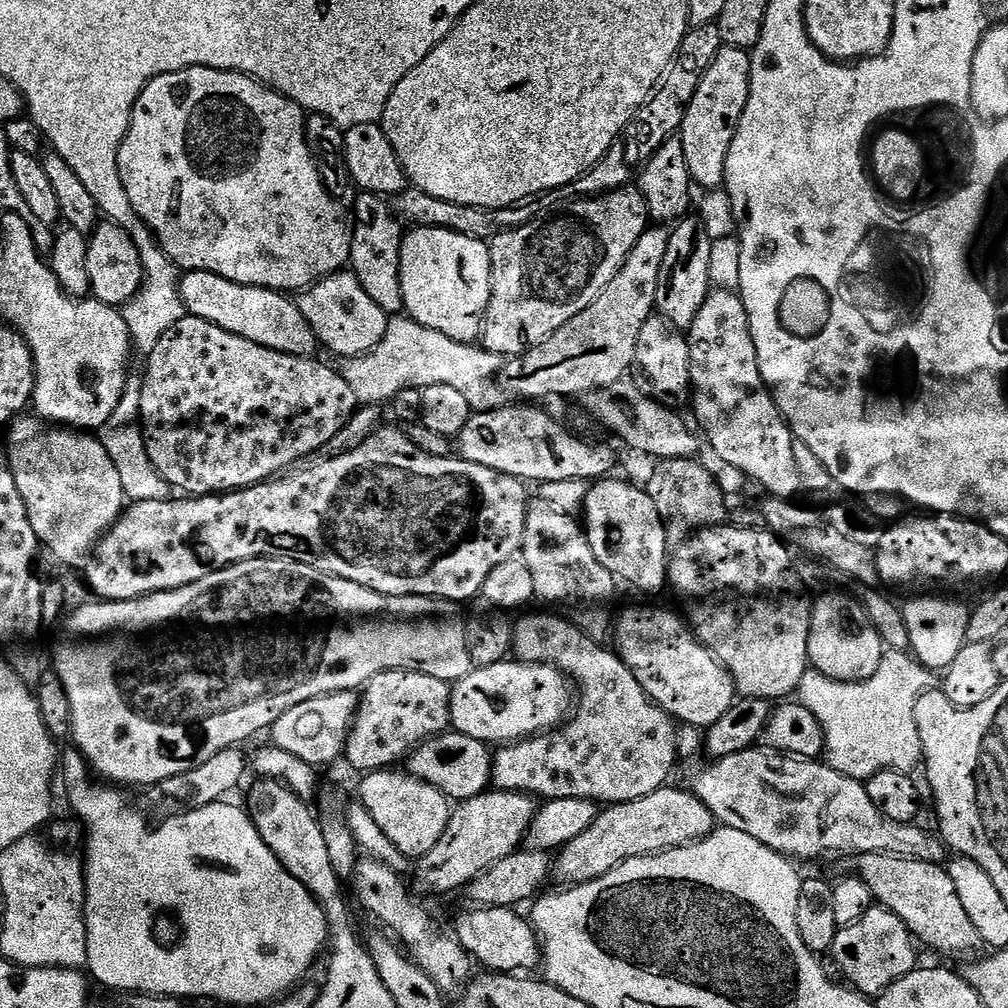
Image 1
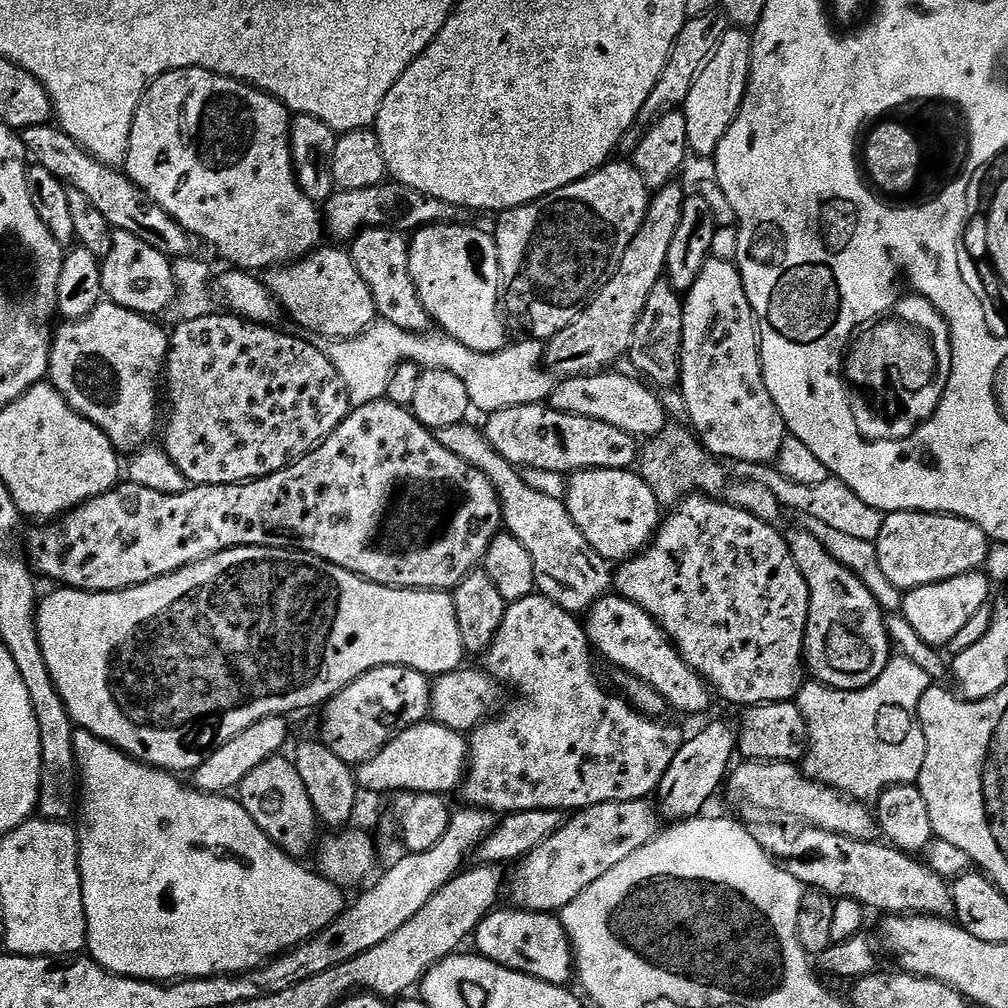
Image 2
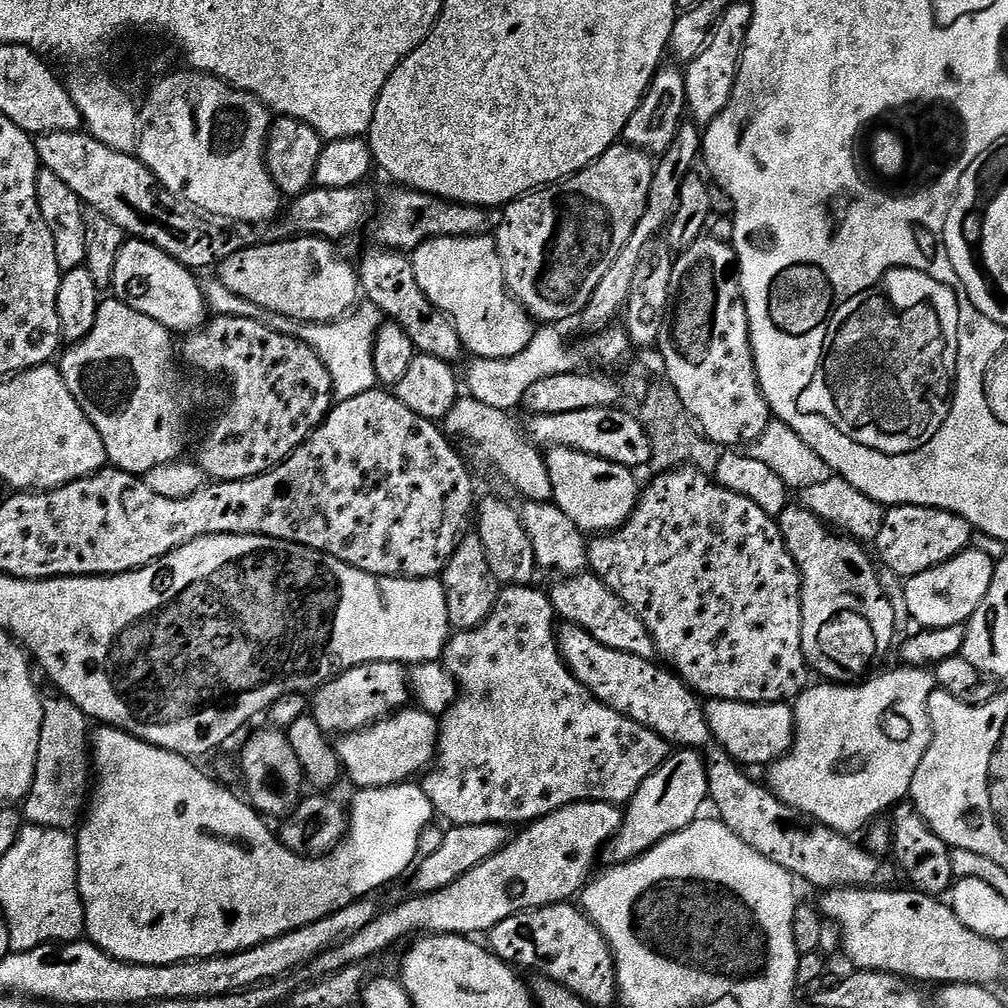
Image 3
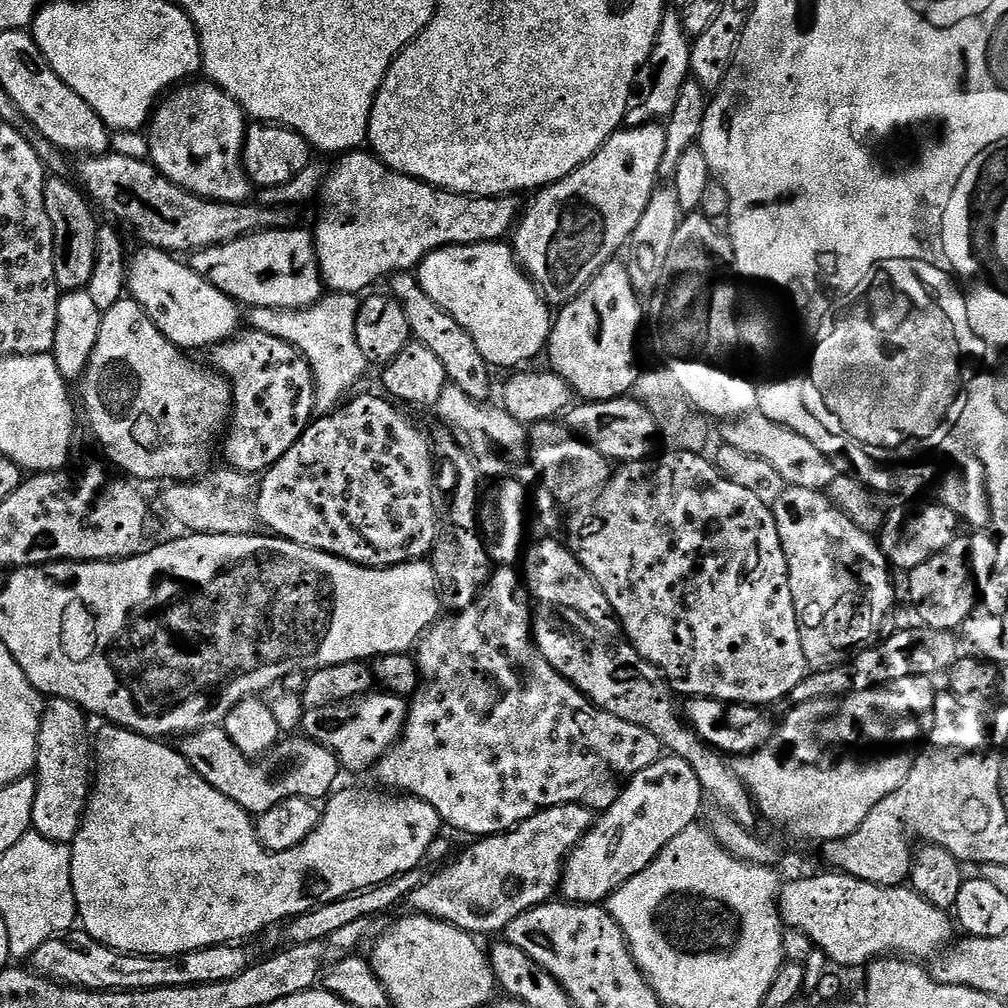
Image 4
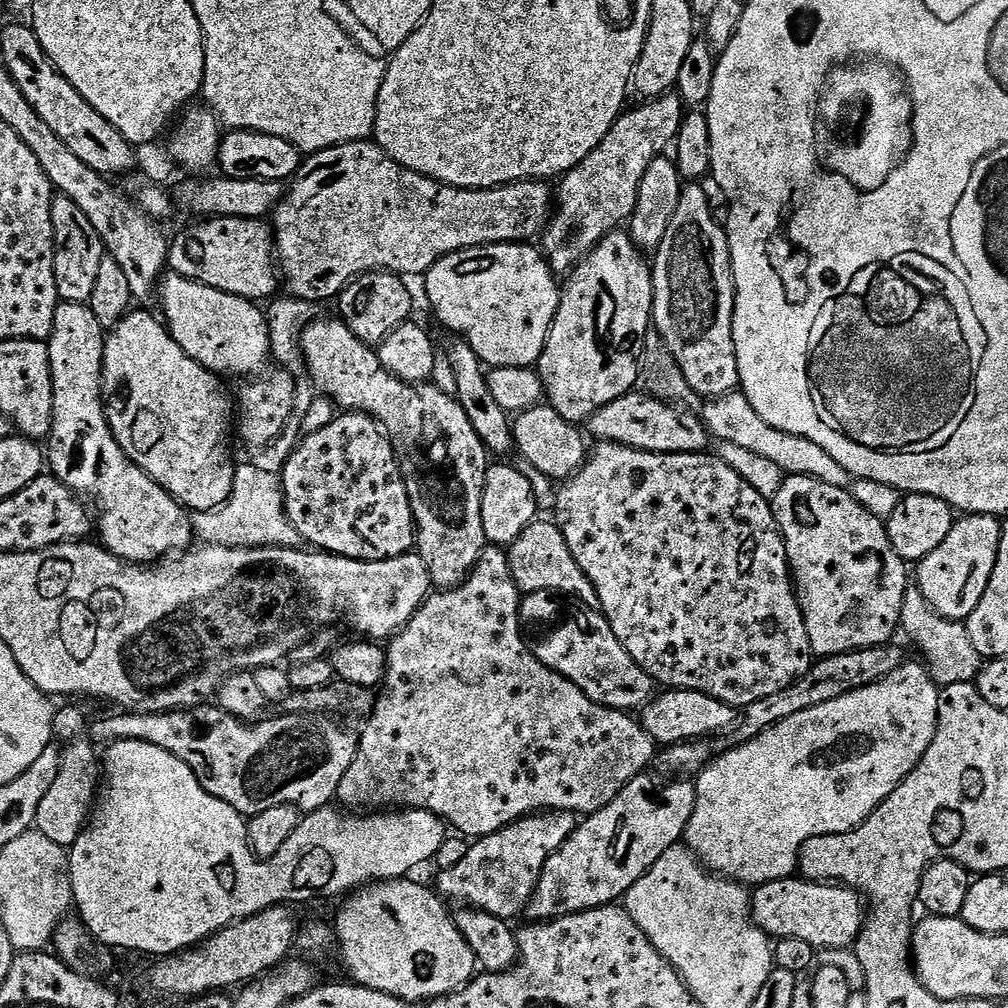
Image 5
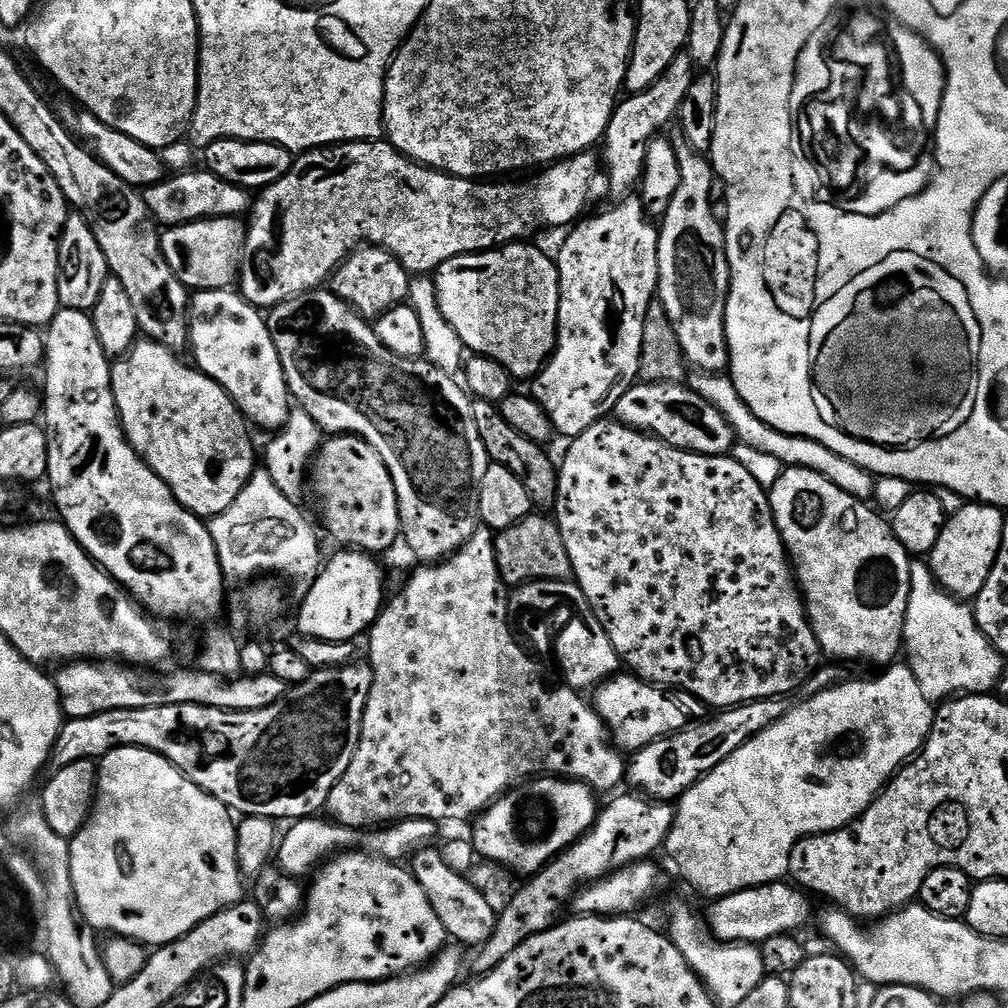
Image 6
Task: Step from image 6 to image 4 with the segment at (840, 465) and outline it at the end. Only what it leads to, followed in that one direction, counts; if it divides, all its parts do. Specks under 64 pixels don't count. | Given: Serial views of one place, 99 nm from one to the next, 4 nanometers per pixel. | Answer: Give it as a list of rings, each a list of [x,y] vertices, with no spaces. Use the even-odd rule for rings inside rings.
[[[759,410],[749,412],[739,420],[727,421],[721,428],[724,428],[720,432],[720,440],[723,443],[742,451],[743,454],[770,463],[782,474],[789,488],[805,488],[815,492],[827,490],[830,482],[834,482],[834,478],[838,475],[837,465],[829,460],[826,454],[822,454],[822,450],[818,450],[818,446],[814,446],[810,438],[802,438],[802,434],[781,424],[775,424]]]

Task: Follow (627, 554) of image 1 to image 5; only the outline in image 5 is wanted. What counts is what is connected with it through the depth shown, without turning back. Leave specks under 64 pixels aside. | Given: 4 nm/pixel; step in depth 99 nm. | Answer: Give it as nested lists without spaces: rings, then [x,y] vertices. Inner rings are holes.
[[[547,402],[535,404],[525,412],[515,413],[512,425],[512,442],[515,451],[524,455],[524,464],[549,476],[553,482],[563,482],[574,475],[584,465],[586,447],[585,433],[577,425],[566,422],[558,410],[554,410]]]

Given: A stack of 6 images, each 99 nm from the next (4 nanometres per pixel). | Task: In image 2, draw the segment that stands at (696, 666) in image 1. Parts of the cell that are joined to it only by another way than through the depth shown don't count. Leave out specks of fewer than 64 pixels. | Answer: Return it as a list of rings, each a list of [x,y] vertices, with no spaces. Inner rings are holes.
[[[619,594],[599,596],[586,613],[583,621],[588,643],[613,664],[613,669],[628,672],[642,682],[654,686],[658,694],[668,704],[669,709],[680,712],[704,712],[708,703],[714,700],[708,683],[680,657],[680,651],[668,635],[660,628],[660,623],[642,606],[630,602]]]

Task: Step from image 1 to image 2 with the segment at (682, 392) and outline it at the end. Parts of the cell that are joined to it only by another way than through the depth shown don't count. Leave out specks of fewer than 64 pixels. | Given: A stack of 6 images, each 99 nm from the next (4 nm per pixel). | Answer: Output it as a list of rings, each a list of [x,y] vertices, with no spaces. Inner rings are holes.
[[[667,279],[659,280],[654,290],[650,290],[650,298],[646,298],[646,306],[638,318],[638,326],[634,326],[634,338],[630,349],[630,358],[637,373],[657,389],[675,388],[680,383],[683,317],[684,301],[681,293],[677,292]]]

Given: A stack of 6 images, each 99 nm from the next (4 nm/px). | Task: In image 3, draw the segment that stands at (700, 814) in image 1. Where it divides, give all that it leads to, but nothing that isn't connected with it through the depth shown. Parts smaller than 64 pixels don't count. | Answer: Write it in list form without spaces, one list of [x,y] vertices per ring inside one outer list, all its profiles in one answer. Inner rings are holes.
[[[597,800],[567,804],[541,816],[517,831],[520,833],[517,836],[515,833],[494,858],[486,858],[486,862],[474,866],[474,870],[462,874],[458,882],[450,882],[446,890],[425,896],[413,895],[412,900],[404,900],[386,912],[381,911],[369,924],[362,926],[362,930],[344,937],[333,948],[327,948],[321,956],[304,965],[298,976],[304,982],[315,982],[352,964],[364,964],[371,956],[406,939],[411,932],[472,938],[477,935],[475,932],[491,933],[498,922],[519,912],[532,912],[536,908],[571,901],[575,892],[576,895],[583,893],[593,875],[592,867],[596,860],[598,864],[604,848],[615,838],[623,821],[623,811],[617,805]]]

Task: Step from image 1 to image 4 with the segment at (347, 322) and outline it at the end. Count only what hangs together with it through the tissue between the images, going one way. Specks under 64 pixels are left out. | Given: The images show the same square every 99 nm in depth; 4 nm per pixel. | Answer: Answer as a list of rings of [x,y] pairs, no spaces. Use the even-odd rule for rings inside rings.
[[[297,226],[294,228],[271,228],[265,232],[255,232],[249,236],[243,236],[237,240],[230,240],[225,244],[214,244],[206,248],[201,248],[199,252],[193,252],[190,256],[190,267],[202,278],[209,280],[215,288],[222,290],[226,295],[235,300],[237,304],[241,306],[247,306],[249,304],[252,308],[293,308],[293,310],[299,310],[310,306],[311,304],[317,304],[321,296],[325,295],[326,285],[323,276],[320,274],[320,263],[316,257],[316,241],[311,231],[303,232],[303,227]]]

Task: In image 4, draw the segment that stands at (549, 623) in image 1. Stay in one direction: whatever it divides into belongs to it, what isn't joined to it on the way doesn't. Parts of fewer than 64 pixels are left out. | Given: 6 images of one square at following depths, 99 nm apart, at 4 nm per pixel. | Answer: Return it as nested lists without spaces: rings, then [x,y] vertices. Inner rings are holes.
[[[497,567],[484,583],[480,596],[466,610],[444,614],[419,639],[414,648],[416,667],[420,669],[420,686],[410,697],[408,721],[404,723],[404,734],[397,740],[396,745],[377,762],[374,775],[381,789],[395,790],[404,796],[412,796],[415,800],[426,802],[438,810],[441,821],[460,832],[465,832],[471,838],[496,836],[499,832],[508,832],[522,822],[526,822],[534,814],[547,808],[562,806],[563,804],[584,804],[593,810],[609,808],[622,794],[625,784],[634,778],[646,766],[650,766],[662,755],[662,745],[650,730],[642,730],[642,726],[634,726],[634,722],[622,722],[622,718],[614,718],[606,710],[602,710],[591,700],[562,678],[546,658],[538,650],[532,635],[532,617],[534,615],[534,601],[528,595],[528,588],[524,585],[524,577],[515,567]]]

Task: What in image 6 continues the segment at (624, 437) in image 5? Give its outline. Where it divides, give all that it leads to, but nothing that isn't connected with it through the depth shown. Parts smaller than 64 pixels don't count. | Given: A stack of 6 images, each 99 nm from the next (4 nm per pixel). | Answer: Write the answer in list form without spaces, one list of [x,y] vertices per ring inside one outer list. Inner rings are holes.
[[[687,383],[679,384],[633,384],[617,402],[615,419],[621,424],[638,428],[649,436],[657,436],[670,446],[687,452],[697,452],[703,456],[726,456],[737,443],[730,422],[706,398],[699,396]]]

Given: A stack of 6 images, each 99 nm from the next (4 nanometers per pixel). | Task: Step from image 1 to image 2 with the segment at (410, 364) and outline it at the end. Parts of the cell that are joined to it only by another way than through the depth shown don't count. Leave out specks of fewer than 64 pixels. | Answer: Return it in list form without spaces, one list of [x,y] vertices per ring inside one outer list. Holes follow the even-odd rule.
[[[377,318],[372,321],[366,331],[357,336],[352,336],[349,340],[331,340],[328,336],[312,336],[311,342],[318,350],[322,350],[322,354],[326,354],[326,358],[330,358],[334,370],[338,370],[342,382],[346,382],[349,405],[355,406],[385,399],[394,370],[405,360],[407,363],[417,364],[421,370],[437,368],[454,374],[454,378],[459,378],[466,385],[466,394],[470,394],[472,408],[475,411],[480,411],[481,414],[487,414],[506,410],[510,406],[543,404],[552,395],[553,373],[542,367],[545,345],[539,340],[523,339],[518,341],[517,344],[516,341],[509,343],[507,348],[497,352],[479,352],[478,350],[470,350],[470,346],[462,346],[462,342],[458,342],[452,336],[445,336],[439,330],[407,332],[406,330],[398,330],[398,326],[394,326],[394,322],[386,322]]]

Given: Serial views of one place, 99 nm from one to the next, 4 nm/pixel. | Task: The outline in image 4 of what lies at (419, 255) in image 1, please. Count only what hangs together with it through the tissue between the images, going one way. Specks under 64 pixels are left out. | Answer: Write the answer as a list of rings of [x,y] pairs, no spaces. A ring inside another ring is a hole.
[[[485,242],[483,244],[452,244],[449,248],[440,248],[431,252],[418,269],[418,279],[422,290],[442,306],[474,338],[482,358],[493,369],[508,368],[516,370],[527,360],[532,360],[536,355],[543,353],[548,346],[548,339],[552,333],[554,319],[553,309],[547,300],[540,294],[540,289],[532,283],[525,274],[516,258],[516,253],[504,242]]]

